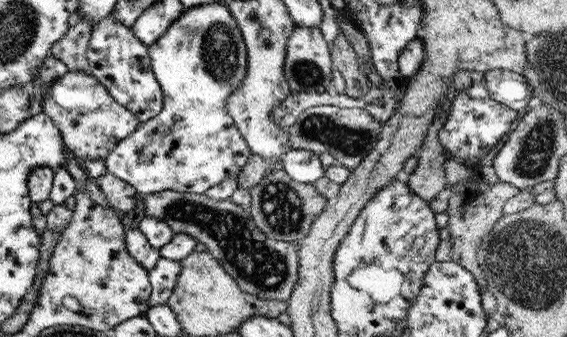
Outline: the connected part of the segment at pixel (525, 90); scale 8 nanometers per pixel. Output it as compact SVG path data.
M498 69L488 71L483 78L491 99L496 102L515 111L532 105L534 91L524 74Z

